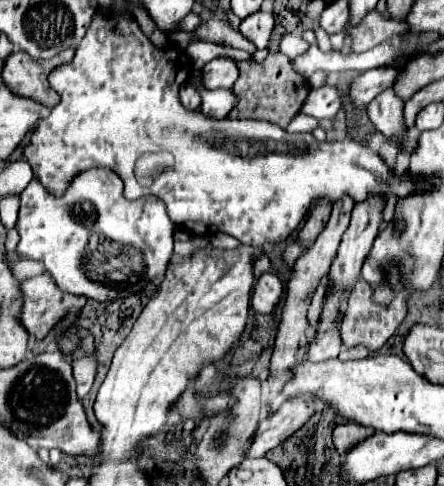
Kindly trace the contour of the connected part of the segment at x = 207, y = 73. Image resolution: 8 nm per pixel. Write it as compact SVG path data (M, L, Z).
M218 57L204 65L202 81L206 89L220 89L220 87L230 89L236 83L236 79L238 79L238 67L232 59Z

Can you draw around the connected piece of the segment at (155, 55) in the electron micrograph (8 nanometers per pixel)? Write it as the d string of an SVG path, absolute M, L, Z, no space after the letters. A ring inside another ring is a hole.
M98 11L86 31L86 37L82 39L82 43L76 47L76 55L70 63L64 63L60 67L56 67L50 75L50 87L62 97L60 103L52 109L52 113L42 119L38 123L38 127L34 129L28 147L24 147L24 157L32 167L34 179L38 179L42 183L42 187L46 187L46 191L54 191L56 195L64 195L66 187L74 181L74 177L78 177L78 173L90 169L90 167L108 167L112 169L122 181L124 181L124 197L128 201L136 201L144 195L156 195L160 197L166 207L168 207L168 215L170 219L176 223L176 227L188 229L190 233L196 235L208 235L208 233L228 233L232 237L236 237L238 241L242 241L244 245L252 245L252 247L264 247L266 243L282 243L288 239L288 235L300 225L300 221L304 219L310 203L318 201L320 197L330 197L332 201L340 199L342 195L352 195L354 201L364 201L368 197L368 193L380 193L386 195L388 199L398 199L398 197L406 197L410 193L416 191L428 191L428 183L422 175L418 177L410 177L404 173L392 173L386 163L380 159L380 155L376 151L372 151L370 147L358 143L358 141L334 141L334 143L318 143L310 133L286 133L284 129L280 129L274 123L268 121L258 121L258 119L212 119L200 111L190 111L186 107L182 107L180 99L178 99L178 89L180 85L184 85L190 77L190 61L186 59L184 49L180 47L154 47L152 41L142 33L138 21L132 15L120 15L120 13L112 13L112 11ZM142 157L154 157L156 163L150 169L138 169L138 163L142 161Z

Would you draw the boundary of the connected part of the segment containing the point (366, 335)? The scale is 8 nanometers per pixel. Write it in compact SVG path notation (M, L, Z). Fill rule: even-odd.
M358 281L350 295L348 309L346 309L342 325L340 325L340 337L346 347L364 345L370 351L378 351L394 335L394 331L398 329L398 325L402 323L404 317L406 317L406 303L404 303L404 291L400 287L398 287L398 297L392 301L392 305L380 307L380 305L372 303L372 287L366 281Z

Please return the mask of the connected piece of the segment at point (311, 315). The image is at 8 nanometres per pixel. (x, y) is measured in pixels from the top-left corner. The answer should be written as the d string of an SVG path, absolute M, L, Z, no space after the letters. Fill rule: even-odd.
M330 273L322 277L322 281L318 283L318 289L312 293L312 303L308 309L308 339L314 339L314 331L318 329L318 323L320 323L322 299L326 297L326 283L330 283Z

